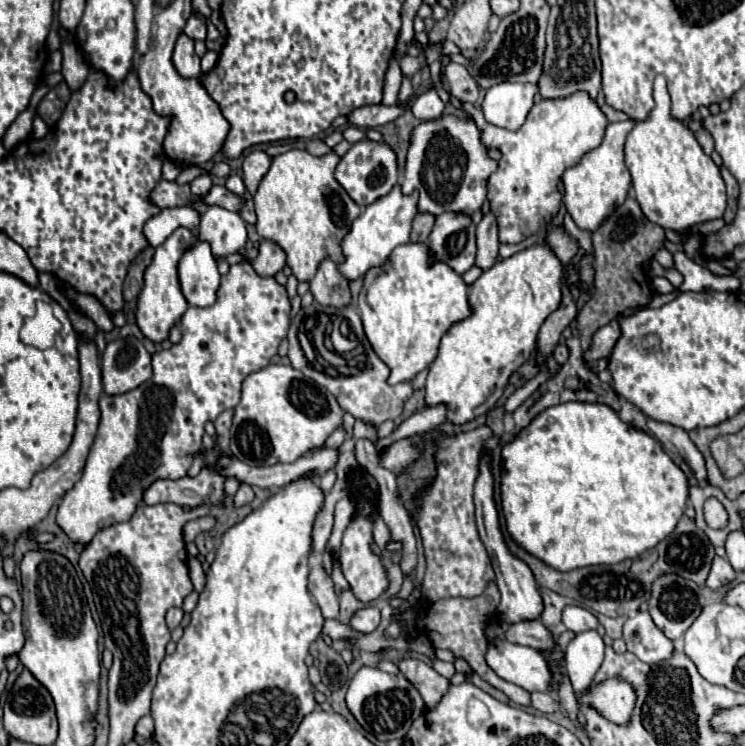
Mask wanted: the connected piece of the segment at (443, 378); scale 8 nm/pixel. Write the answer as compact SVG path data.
M548 243L532 245L508 259L502 259L492 269L482 273L478 281L470 287L470 317L466 317L462 323L452 325L452 329L442 337L438 357L430 365L428 379L426 379L426 403L446 403L448 405L448 421L450 423L466 423L478 415L488 413L494 403L500 399L508 377L530 357L536 335L542 323L548 319L550 313L554 313L562 303L562 283L564 283L564 267L562 261L556 257L552 247Z

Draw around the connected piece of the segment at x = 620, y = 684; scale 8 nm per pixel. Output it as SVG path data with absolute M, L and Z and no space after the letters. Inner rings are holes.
M622 679L604 681L602 685L586 691L582 705L594 705L606 719L626 725L634 707L634 689L630 689L630 685L626 685Z

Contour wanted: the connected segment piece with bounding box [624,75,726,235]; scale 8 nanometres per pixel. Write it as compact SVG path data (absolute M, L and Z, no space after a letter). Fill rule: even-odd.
M662 75L654 81L654 101L656 107L650 117L646 121L636 121L634 129L626 137L626 165L642 213L662 229L682 235L698 223L724 217L726 185L720 169L702 151L692 131L670 117L670 97Z

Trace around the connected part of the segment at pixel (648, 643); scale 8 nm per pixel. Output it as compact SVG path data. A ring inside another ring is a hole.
M638 613L624 623L624 641L630 653L644 663L658 663L670 657L672 641L654 625L650 613Z

